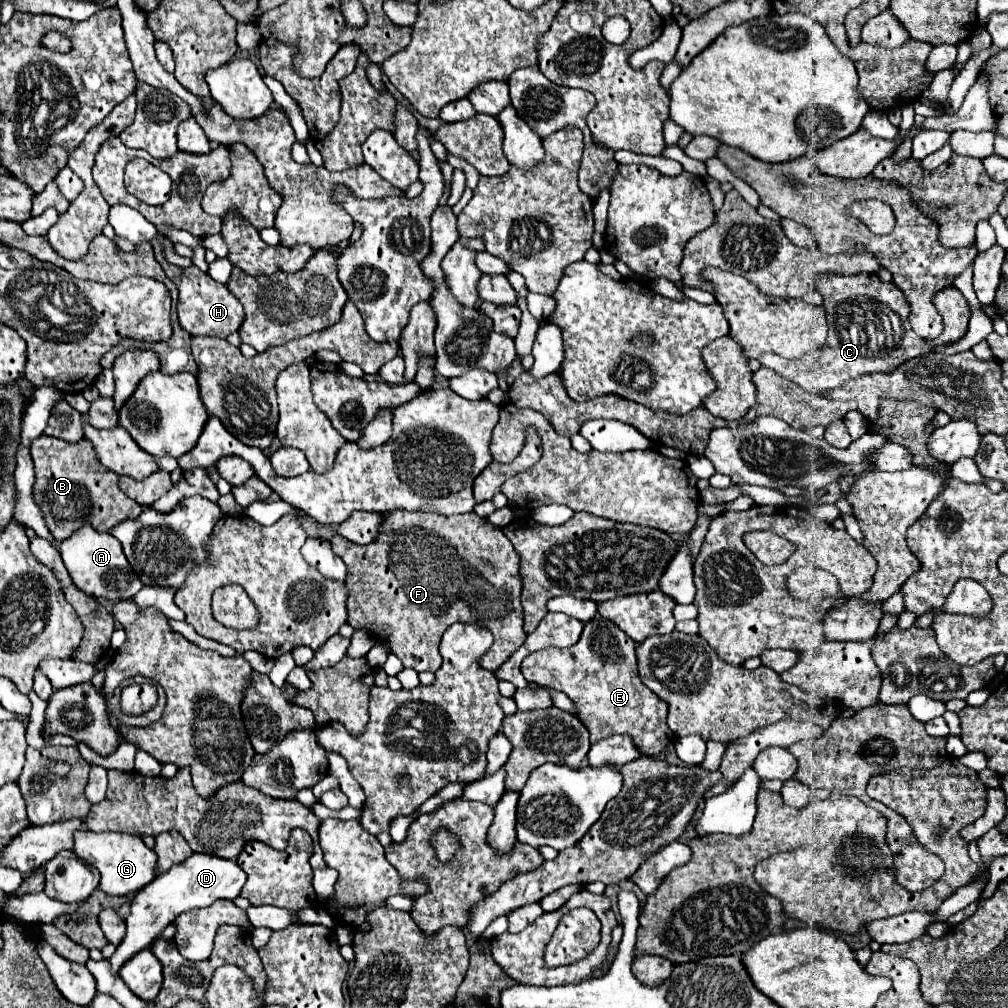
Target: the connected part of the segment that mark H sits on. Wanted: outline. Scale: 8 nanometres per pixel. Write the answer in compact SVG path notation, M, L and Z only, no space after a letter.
M154 244L154 254L160 266L164 268L166 276L178 286L180 300L178 300L178 322L190 336L216 336L216 338L228 338L228 334L236 332L244 320L244 308L242 304L228 292L226 286L214 282L208 274L198 270L196 266L190 268L178 268L162 256L162 244Z

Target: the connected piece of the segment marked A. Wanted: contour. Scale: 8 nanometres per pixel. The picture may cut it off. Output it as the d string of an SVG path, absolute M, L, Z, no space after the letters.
M84 526L60 544L60 554L72 582L92 598L108 598L112 602L130 600L144 586L130 568L120 542L112 534L100 534L92 526Z

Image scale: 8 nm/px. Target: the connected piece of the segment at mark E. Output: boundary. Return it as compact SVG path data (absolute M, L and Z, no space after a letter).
M594 616L584 624L578 644L564 650L544 648L532 652L522 662L522 676L542 688L564 692L576 704L592 742L612 734L630 734L642 754L654 756L674 740L674 734L666 724L668 704L646 688L638 676L634 650L636 642L620 632L618 626Z

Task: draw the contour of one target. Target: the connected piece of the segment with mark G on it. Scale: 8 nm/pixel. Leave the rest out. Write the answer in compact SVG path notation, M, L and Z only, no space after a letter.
M76 832L74 834L74 852L84 862L92 864L100 872L100 890L110 896L136 894L146 884L156 878L156 854L146 848L138 836L120 834L120 832Z

